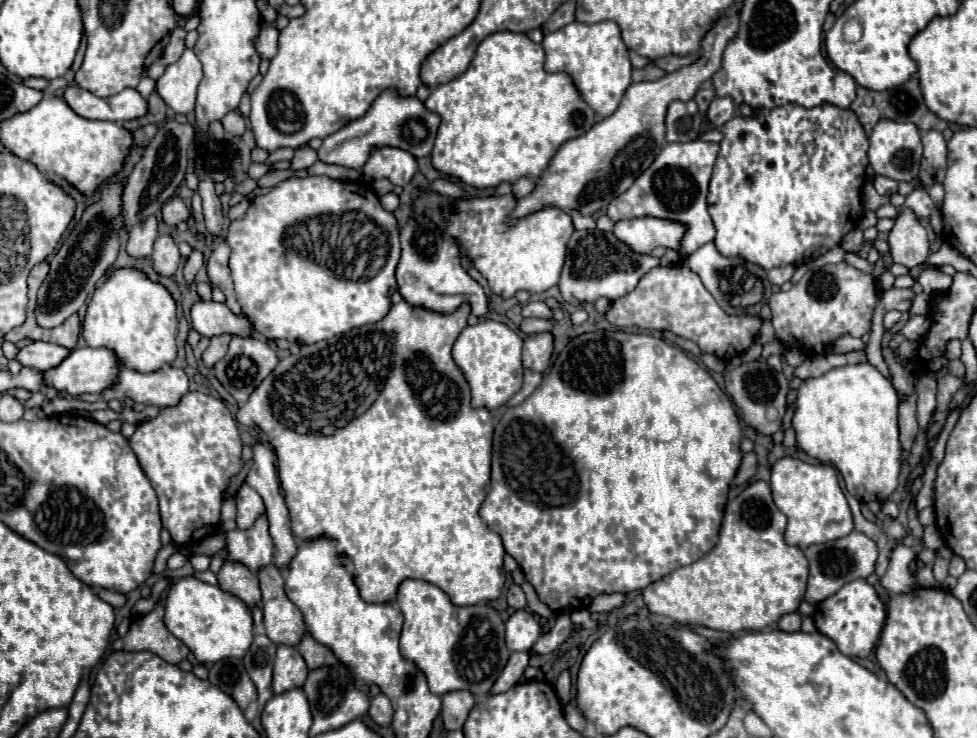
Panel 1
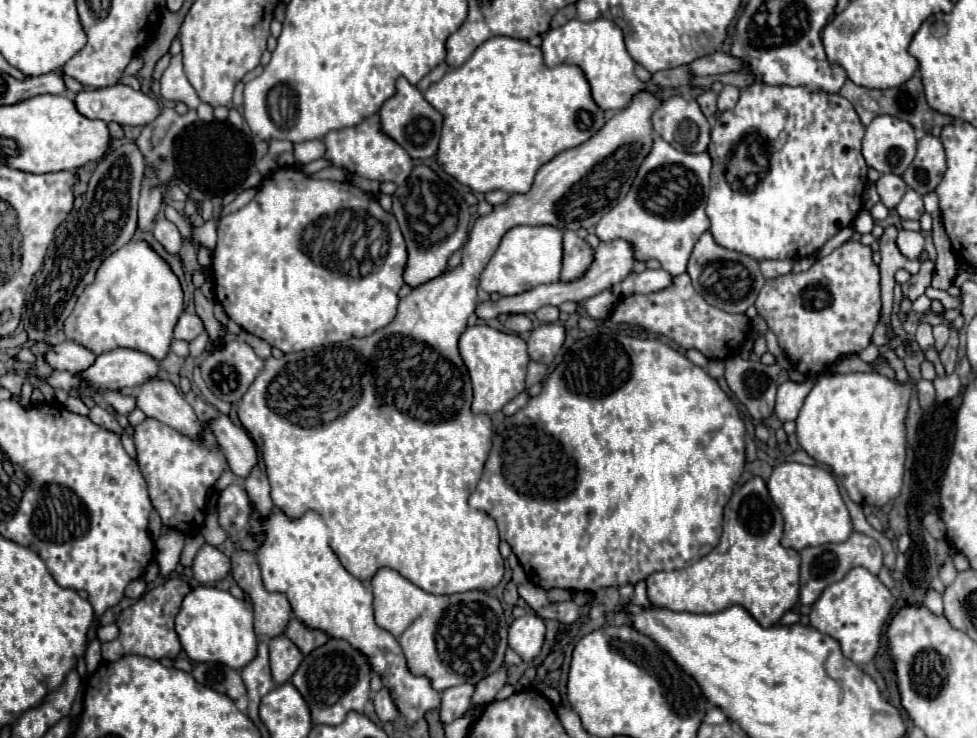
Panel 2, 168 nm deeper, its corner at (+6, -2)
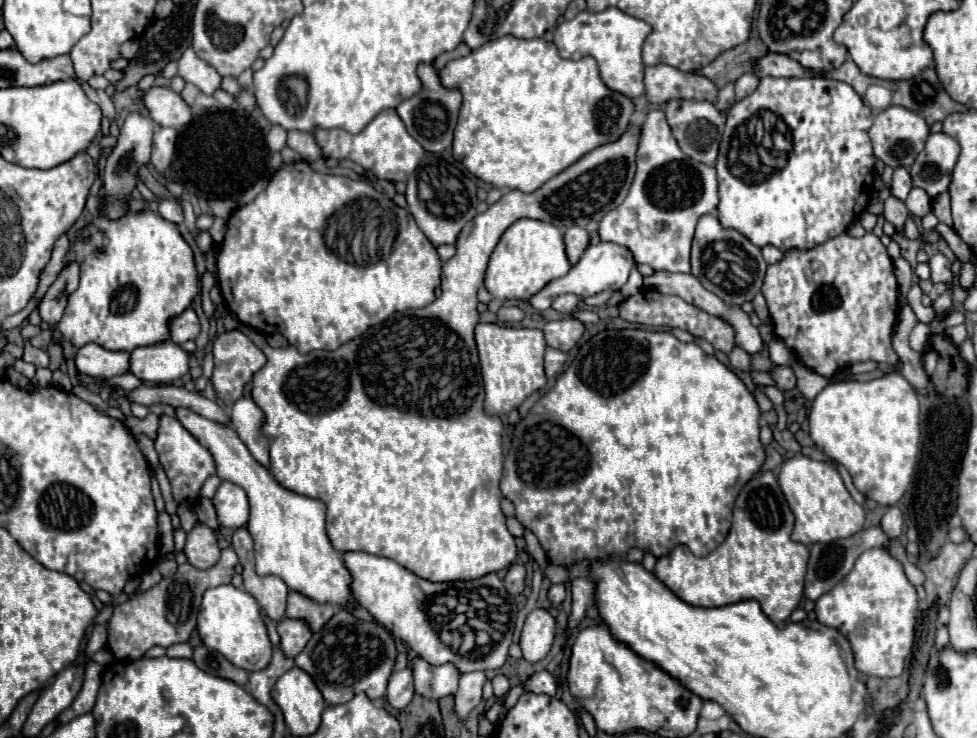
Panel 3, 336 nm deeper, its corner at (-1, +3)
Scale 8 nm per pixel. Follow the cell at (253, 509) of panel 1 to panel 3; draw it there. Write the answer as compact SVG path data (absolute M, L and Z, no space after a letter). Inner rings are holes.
M221 482L213 496L213 506L217 510L219 526L227 528L241 528L249 520L249 502L247 494L241 486L233 482Z

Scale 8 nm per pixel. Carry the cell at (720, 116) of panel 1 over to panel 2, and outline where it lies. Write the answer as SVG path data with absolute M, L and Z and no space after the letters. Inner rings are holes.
M726 85L726 87L720 91L720 95L718 95L718 111L722 113L722 111L726 111L726 109L732 109L732 107L736 105L738 97L740 97L740 91L738 91L736 87L732 87L732 85Z

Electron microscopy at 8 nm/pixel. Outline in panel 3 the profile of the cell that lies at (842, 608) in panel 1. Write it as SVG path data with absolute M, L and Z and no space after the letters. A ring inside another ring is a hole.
M887 548L865 550L853 570L817 600L817 620L837 628L851 644L855 668L867 676L901 676L915 642L919 600L915 586L907 580L903 564Z

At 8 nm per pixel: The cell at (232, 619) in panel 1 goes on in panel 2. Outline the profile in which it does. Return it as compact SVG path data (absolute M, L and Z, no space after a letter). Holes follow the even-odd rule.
M196 585L182 601L182 607L176 615L174 629L182 643L182 649L194 663L224 663L232 669L242 669L256 655L256 633L254 633L254 615L244 601L236 599L228 591L218 587Z

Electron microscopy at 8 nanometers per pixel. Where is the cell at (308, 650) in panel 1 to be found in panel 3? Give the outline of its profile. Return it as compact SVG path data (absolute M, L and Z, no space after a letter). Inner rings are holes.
M289 592L287 596L287 616L307 620L313 632L317 632L329 620L329 616L333 616L333 612L335 606L319 604L299 592Z

